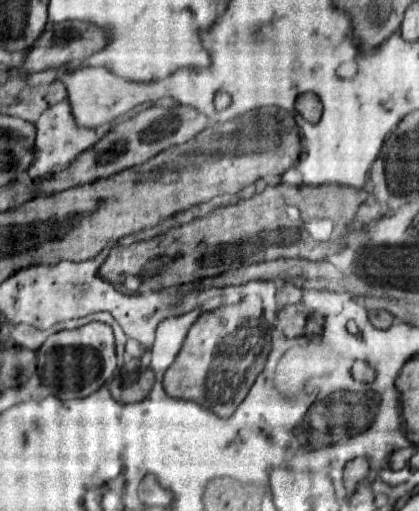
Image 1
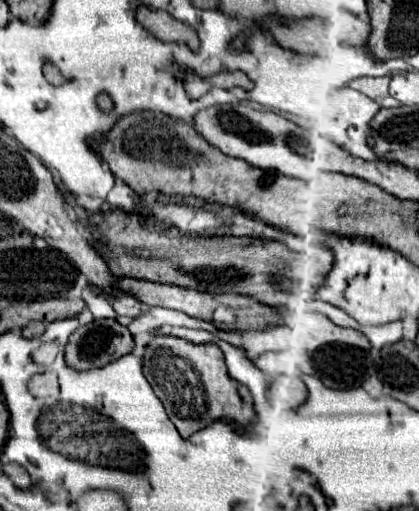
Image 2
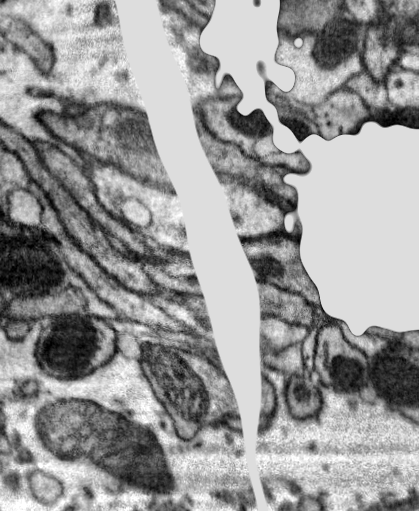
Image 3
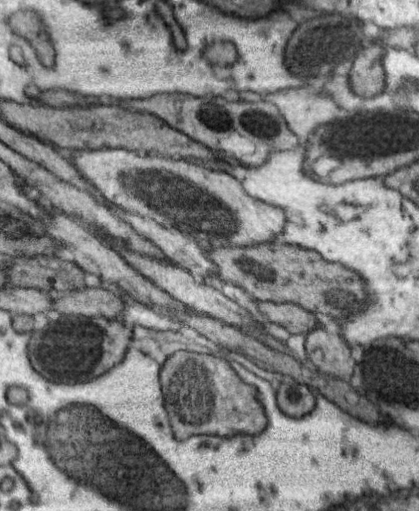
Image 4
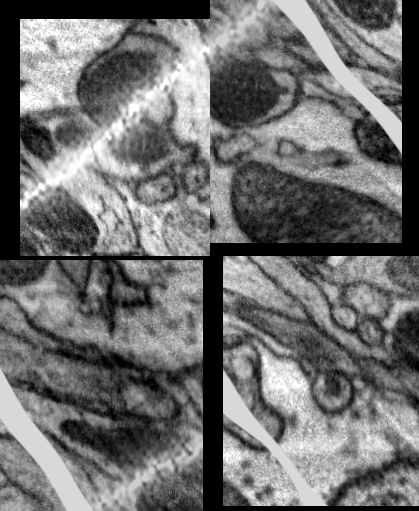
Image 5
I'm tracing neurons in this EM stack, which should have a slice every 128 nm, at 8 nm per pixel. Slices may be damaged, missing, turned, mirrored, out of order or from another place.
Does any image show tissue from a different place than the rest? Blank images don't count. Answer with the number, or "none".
none

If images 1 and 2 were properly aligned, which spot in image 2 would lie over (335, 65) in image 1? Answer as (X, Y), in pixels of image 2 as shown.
(84, 69)

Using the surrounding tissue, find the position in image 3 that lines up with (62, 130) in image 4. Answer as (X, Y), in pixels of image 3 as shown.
(55, 124)

